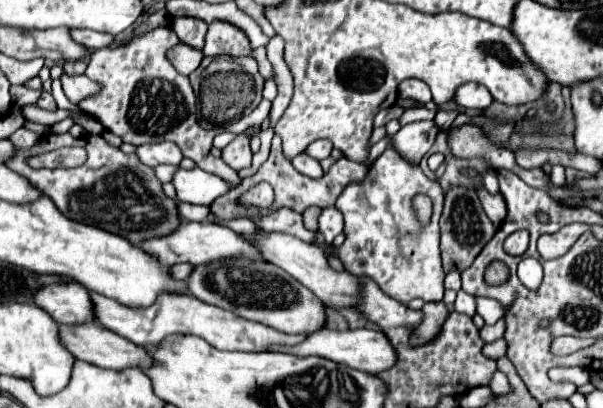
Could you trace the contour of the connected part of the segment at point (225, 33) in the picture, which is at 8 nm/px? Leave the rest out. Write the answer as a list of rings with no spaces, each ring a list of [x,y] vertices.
[[[212,21],[206,33],[206,45],[202,49],[204,55],[216,57],[216,55],[242,55],[253,56],[254,51],[250,49],[250,41],[246,39],[246,33],[232,23],[226,21]]]

